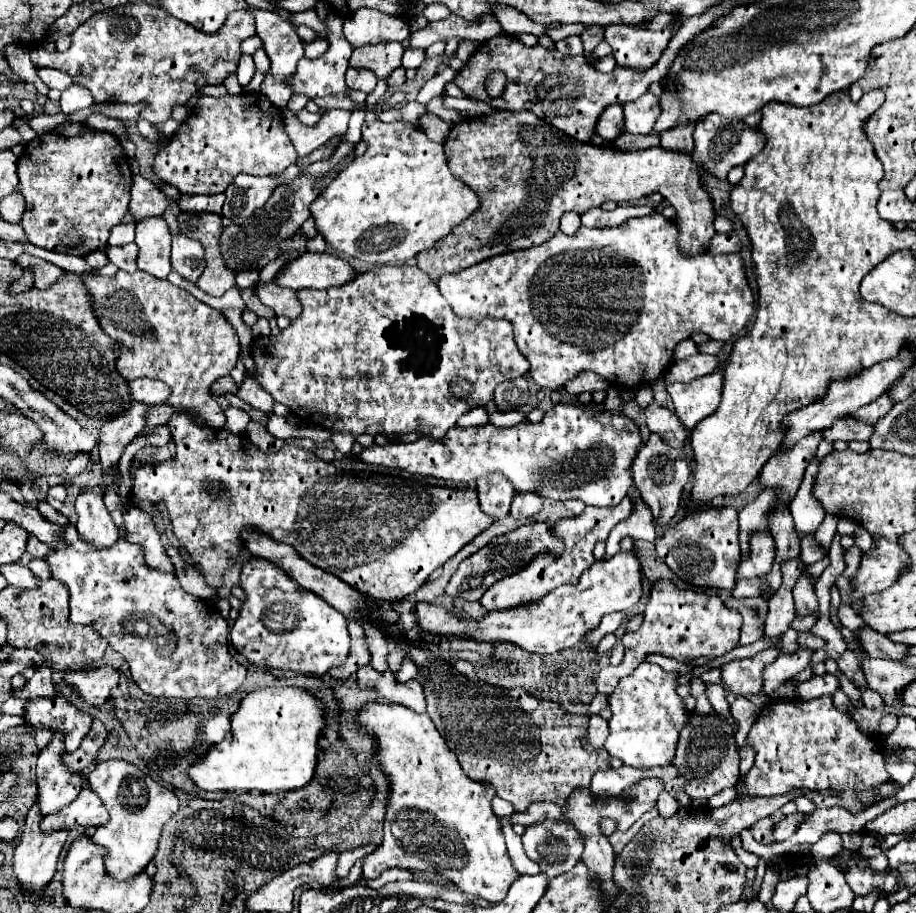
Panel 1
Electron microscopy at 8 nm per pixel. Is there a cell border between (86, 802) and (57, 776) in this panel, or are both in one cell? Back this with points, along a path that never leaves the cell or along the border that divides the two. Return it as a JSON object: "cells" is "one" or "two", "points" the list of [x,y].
{"cells":"two","points":[[42,818],[55,816],[62,812],[67,805],[70,805],[79,796],[82,789]]}

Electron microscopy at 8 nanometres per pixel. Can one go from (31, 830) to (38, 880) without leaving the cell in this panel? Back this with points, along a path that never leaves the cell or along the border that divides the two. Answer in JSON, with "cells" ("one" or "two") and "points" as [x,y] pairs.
{"cells":"one","points":[[35,855]]}

